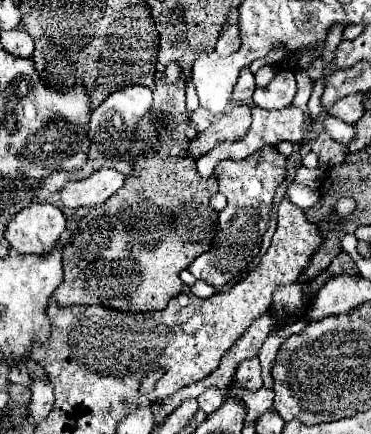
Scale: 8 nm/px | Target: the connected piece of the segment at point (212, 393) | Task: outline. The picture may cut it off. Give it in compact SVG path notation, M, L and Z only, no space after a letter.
M208 388L208 390L198 398L198 404L200 404L200 408L202 408L206 414L212 414L214 410L218 410L222 402L224 402L224 392L218 390L218 388Z

